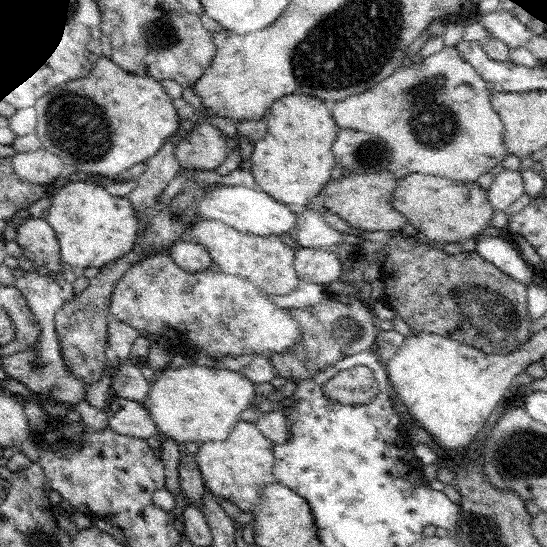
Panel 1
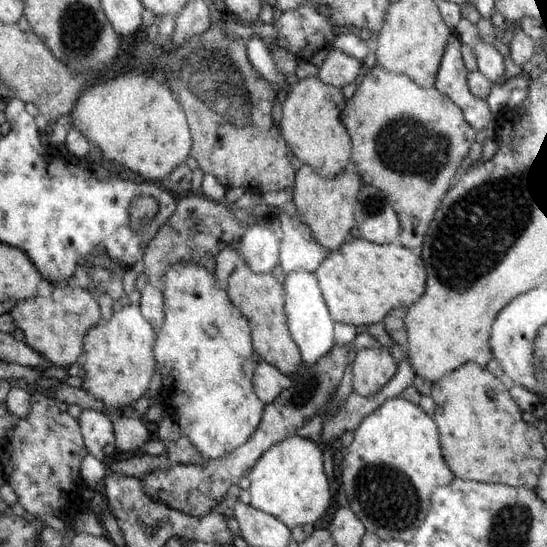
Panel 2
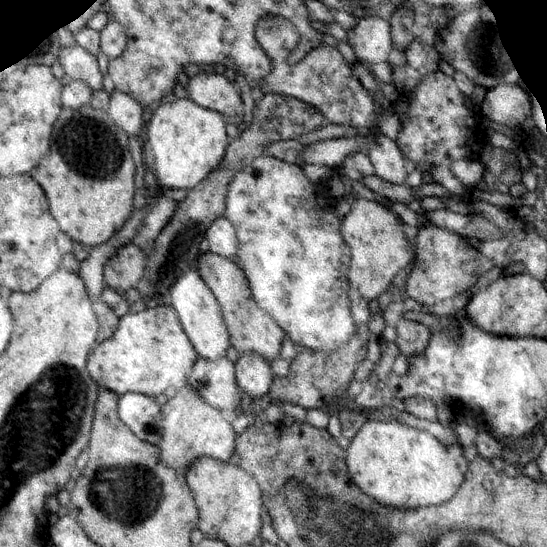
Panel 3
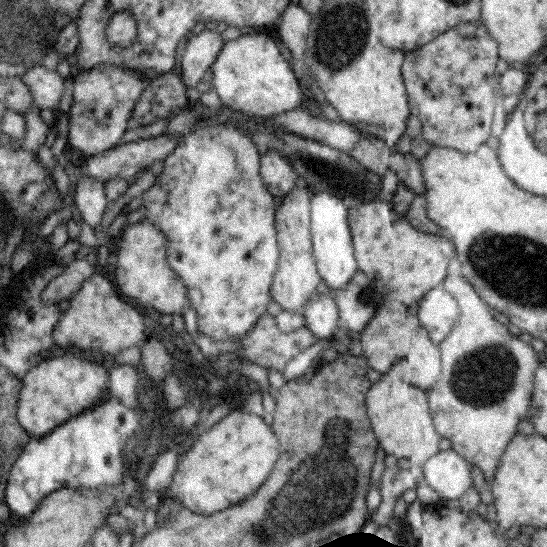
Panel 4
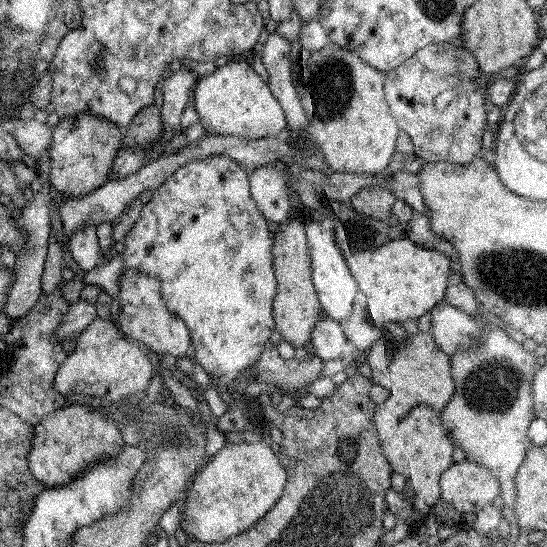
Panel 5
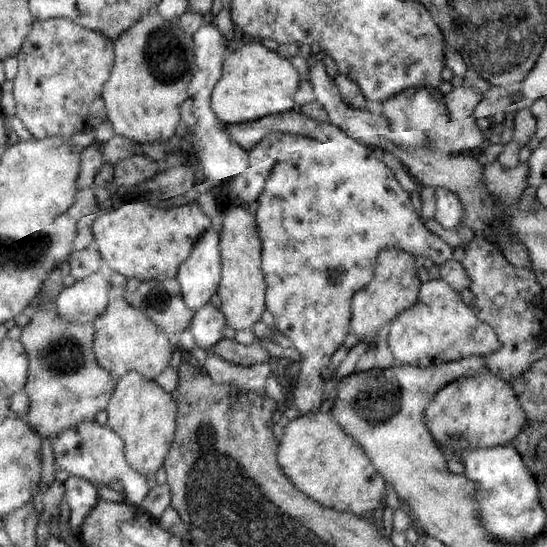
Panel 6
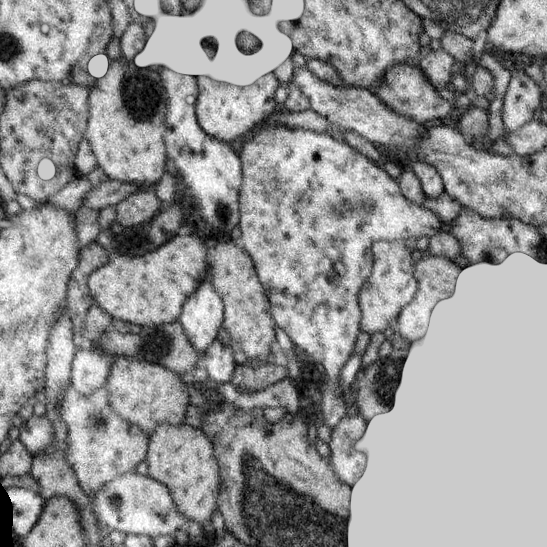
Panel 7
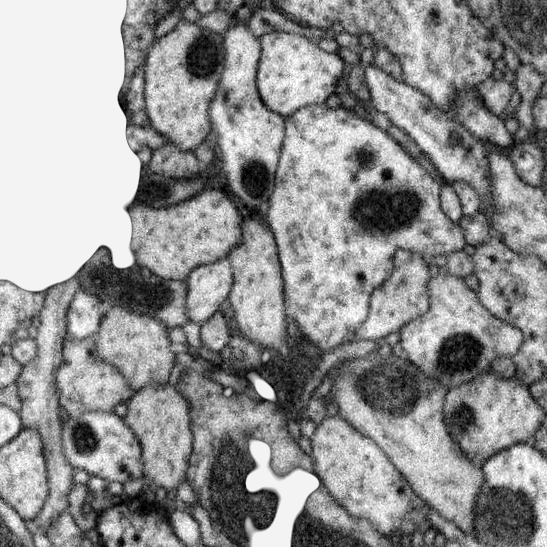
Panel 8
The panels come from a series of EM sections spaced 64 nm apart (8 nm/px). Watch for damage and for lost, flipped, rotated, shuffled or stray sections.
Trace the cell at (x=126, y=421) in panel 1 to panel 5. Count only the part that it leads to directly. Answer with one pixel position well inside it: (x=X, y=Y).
(x=83, y=248)

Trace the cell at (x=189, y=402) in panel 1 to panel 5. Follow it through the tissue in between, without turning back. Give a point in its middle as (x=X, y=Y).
(x=143, y=319)

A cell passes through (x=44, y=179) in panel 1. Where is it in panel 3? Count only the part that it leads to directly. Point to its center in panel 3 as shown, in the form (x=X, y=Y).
(x=128, y=111)

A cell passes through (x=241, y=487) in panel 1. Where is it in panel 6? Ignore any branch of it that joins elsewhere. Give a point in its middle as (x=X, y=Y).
(x=441, y=328)

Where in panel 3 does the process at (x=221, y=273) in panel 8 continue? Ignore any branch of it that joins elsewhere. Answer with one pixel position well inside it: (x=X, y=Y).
(x=201, y=313)

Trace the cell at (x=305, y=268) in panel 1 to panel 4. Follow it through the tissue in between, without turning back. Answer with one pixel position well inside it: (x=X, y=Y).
(x=319, y=315)

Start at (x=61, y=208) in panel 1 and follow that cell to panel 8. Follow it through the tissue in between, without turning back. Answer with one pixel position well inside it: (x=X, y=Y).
(x=295, y=72)

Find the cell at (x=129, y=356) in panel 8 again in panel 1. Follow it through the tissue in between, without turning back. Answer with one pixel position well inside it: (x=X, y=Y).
(x=364, y=201)

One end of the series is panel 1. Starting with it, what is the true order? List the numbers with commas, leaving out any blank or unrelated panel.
1, 2, 3, 4, 5, 6, 7, 8

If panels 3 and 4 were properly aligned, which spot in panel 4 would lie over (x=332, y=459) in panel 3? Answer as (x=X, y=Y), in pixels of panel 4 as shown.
(x=287, y=423)

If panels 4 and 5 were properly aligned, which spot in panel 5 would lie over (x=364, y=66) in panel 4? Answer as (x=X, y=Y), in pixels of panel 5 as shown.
(x=349, y=112)

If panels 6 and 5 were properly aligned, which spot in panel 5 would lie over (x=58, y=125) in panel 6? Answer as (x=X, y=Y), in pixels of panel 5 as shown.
(x=448, y=154)

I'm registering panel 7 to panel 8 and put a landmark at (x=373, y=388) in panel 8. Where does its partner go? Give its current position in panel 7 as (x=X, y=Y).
(x=380, y=387)

